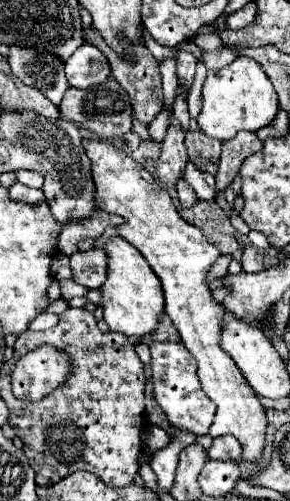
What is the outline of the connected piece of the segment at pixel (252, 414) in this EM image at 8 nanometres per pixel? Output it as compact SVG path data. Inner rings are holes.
M83 139L83 147L91 161L97 207L125 219L123 225L109 227L107 235L119 235L135 245L159 277L165 295L165 311L199 365L199 379L205 395L217 405L217 415L209 435L219 437L231 433L241 441L243 457L247 461L261 459L267 429L265 409L233 359L219 349L217 335L221 333L221 315L225 315L225 307L213 301L211 291L205 285L207 271L221 255L219 249L207 243L197 227L181 219L167 187L159 185L151 173L133 161L123 149L101 139Z

